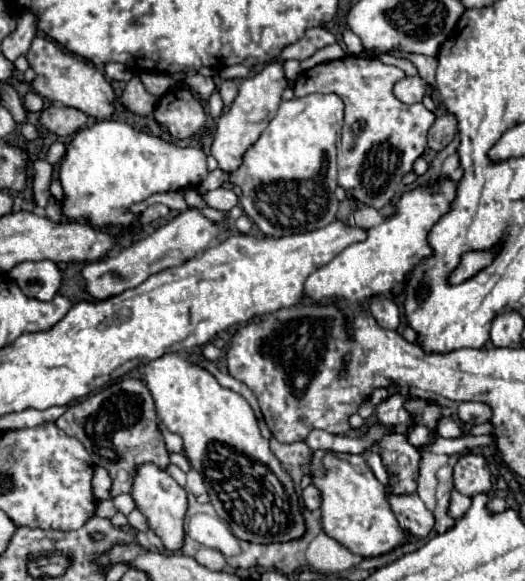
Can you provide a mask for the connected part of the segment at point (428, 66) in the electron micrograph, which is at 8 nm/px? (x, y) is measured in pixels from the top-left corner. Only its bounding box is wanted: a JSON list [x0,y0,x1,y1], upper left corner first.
[388,51,438,85]

